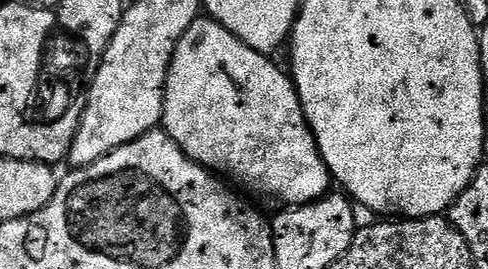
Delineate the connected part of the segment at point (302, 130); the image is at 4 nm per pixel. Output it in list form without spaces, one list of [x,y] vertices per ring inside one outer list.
[[[194,20],[178,39],[166,75],[161,127],[188,158],[227,181],[235,180],[230,182],[239,189],[247,188],[266,200],[282,204],[278,206],[300,208],[327,195],[332,188],[332,177],[306,120],[293,79],[270,60],[273,59],[267,53],[252,50],[252,46],[240,42],[236,34],[214,20]]]

